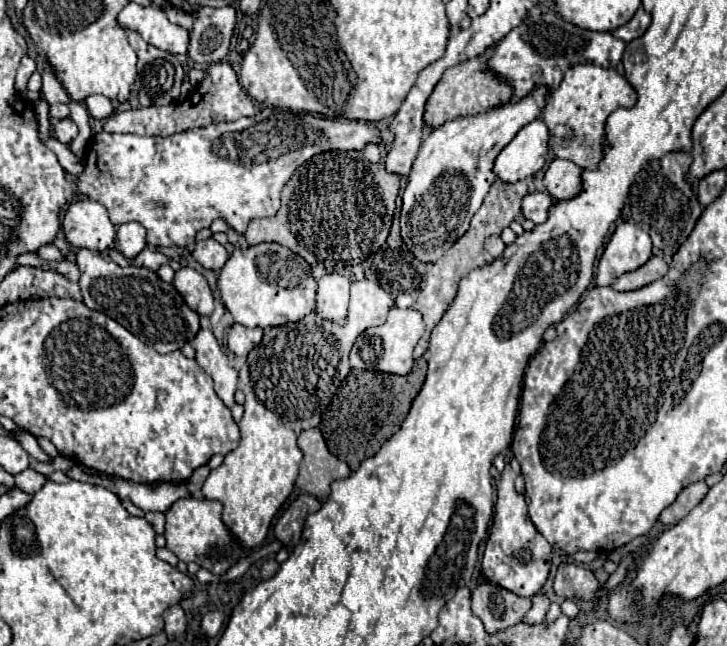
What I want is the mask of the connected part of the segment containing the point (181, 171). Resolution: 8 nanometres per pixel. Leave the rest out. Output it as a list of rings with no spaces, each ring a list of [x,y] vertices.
[[[263,108],[255,118],[239,118],[235,122],[191,128],[167,138],[99,132],[89,144],[85,170],[77,178],[77,188],[87,198],[105,206],[115,226],[139,222],[147,230],[149,244],[193,250],[195,234],[209,228],[215,218],[223,218],[231,228],[243,234],[253,218],[277,214],[281,188],[293,176],[295,168],[301,166],[301,162],[307,162],[313,154],[327,150],[363,150],[367,142],[381,142],[381,134],[363,120],[293,114],[277,108]]]

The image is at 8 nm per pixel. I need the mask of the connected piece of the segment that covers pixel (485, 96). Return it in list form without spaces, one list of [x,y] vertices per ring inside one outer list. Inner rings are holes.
[[[487,48],[485,54],[481,54],[479,58],[473,58],[473,60],[467,60],[467,62],[461,62],[457,66],[451,66],[443,72],[441,80],[437,82],[433,94],[429,96],[427,104],[425,104],[425,114],[423,114],[423,120],[425,120],[425,126],[429,128],[439,128],[443,126],[445,122],[451,122],[451,120],[457,120],[461,116],[473,116],[473,114],[483,114],[483,112],[489,112],[497,106],[503,106],[509,102],[511,98],[511,90],[509,86],[505,86],[493,72],[487,70],[487,60],[489,60],[489,54],[493,50]]]

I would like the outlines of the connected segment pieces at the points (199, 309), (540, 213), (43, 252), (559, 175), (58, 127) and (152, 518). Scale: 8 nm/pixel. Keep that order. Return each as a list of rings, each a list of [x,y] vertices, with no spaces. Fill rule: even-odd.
[[[181,268],[179,272],[175,272],[173,284],[191,310],[195,310],[199,316],[211,316],[213,294],[203,274],[195,272],[193,268]]]
[[[529,192],[523,196],[521,202],[521,212],[525,218],[533,220],[535,224],[545,222],[547,218],[547,208],[553,204],[553,198],[547,192]]]
[[[47,244],[47,246],[41,246],[39,250],[35,250],[35,256],[43,258],[43,260],[63,260],[61,252],[53,246],[53,244]]]
[[[555,158],[545,170],[543,184],[555,200],[573,198],[581,190],[581,168],[569,160]]]
[[[65,118],[65,120],[59,120],[55,126],[53,126],[53,134],[59,142],[63,144],[69,144],[77,134],[79,134],[79,128],[77,124],[71,120],[71,118]]]
[[[147,512],[145,518],[147,518],[147,522],[151,522],[151,526],[155,528],[157,534],[163,534],[163,526],[165,526],[165,514],[163,512]]]

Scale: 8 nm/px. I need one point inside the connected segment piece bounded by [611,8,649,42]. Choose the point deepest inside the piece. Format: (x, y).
(639, 23)

